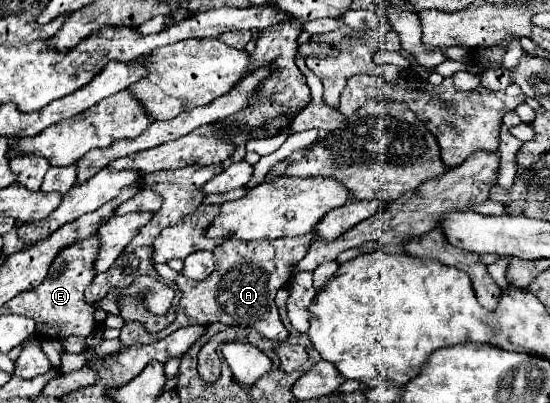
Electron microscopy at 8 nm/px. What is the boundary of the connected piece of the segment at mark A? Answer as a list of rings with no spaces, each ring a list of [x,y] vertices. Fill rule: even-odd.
[[[315,230],[307,232],[303,236],[293,236],[293,238],[279,238],[275,242],[269,242],[269,246],[273,246],[275,250],[275,258],[273,260],[265,260],[259,262],[259,258],[263,260],[263,256],[259,256],[259,246],[263,244],[263,240],[225,240],[221,246],[217,246],[213,250],[215,254],[215,270],[211,276],[207,276],[201,282],[189,280],[183,274],[177,276],[177,286],[183,292],[181,302],[177,306],[175,312],[175,322],[171,322],[165,330],[151,334],[147,332],[141,322],[125,322],[125,326],[121,328],[121,342],[123,348],[137,344],[137,342],[151,342],[147,338],[161,338],[171,334],[173,330],[179,330],[183,326],[191,326],[191,324],[211,324],[211,322],[223,322],[227,326],[249,326],[255,328],[257,332],[261,332],[265,338],[269,340],[277,340],[277,342],[285,342],[289,336],[289,330],[283,326],[283,322],[279,320],[277,314],[277,306],[273,302],[277,288],[285,286],[285,282],[289,280],[289,272],[291,272],[291,264],[297,262],[299,258],[303,258],[303,254],[309,248],[309,242],[315,238]]]

